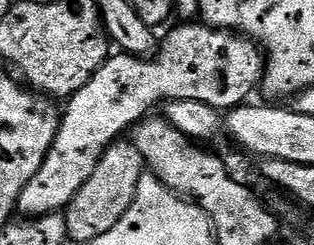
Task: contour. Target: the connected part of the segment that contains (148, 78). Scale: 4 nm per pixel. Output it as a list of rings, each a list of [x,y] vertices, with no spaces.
[[[186,21],[181,24],[183,27],[174,27],[166,35],[166,40],[161,40],[160,46],[153,52],[152,57],[139,57],[137,55],[128,55],[125,53],[114,53],[107,58],[106,62],[102,64],[101,69],[91,77],[79,91],[75,91],[73,95],[70,96],[68,102],[65,104],[64,110],[60,115],[60,122],[58,125],[58,132],[54,138],[54,143],[48,149],[48,153],[44,157],[44,161],[40,165],[40,169],[32,177],[32,181],[28,181],[28,185],[24,185],[24,189],[20,193],[18,198],[18,206],[16,208],[17,214],[22,217],[37,217],[39,215],[57,215],[59,213],[65,212],[66,208],[69,207],[70,202],[76,197],[76,193],[80,193],[80,189],[84,189],[84,185],[88,182],[88,177],[92,177],[92,173],[96,173],[96,165],[102,159],[102,154],[105,153],[107,147],[111,143],[115,142],[119,137],[131,130],[135,125],[143,122],[151,114],[150,111],[154,106],[159,104],[165,105],[172,99],[187,99],[188,101],[204,101],[209,107],[217,107],[219,112],[226,113],[235,107],[243,106],[247,102],[246,99],[255,90],[259,90],[260,84],[262,82],[262,73],[266,69],[266,60],[264,58],[264,52],[255,43],[253,39],[246,38],[245,35],[239,35],[233,31],[220,31],[217,27],[212,27],[209,25],[203,25],[198,21]]]

